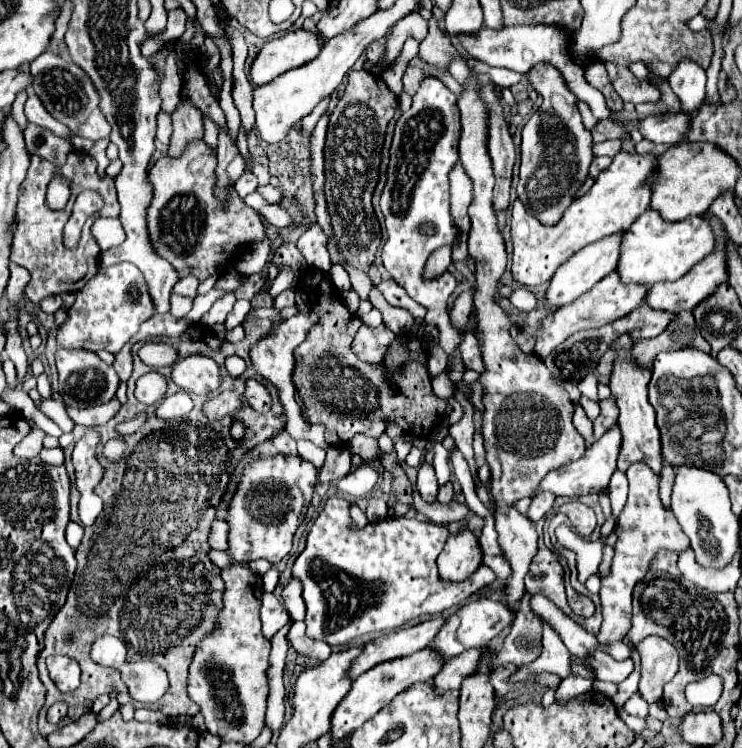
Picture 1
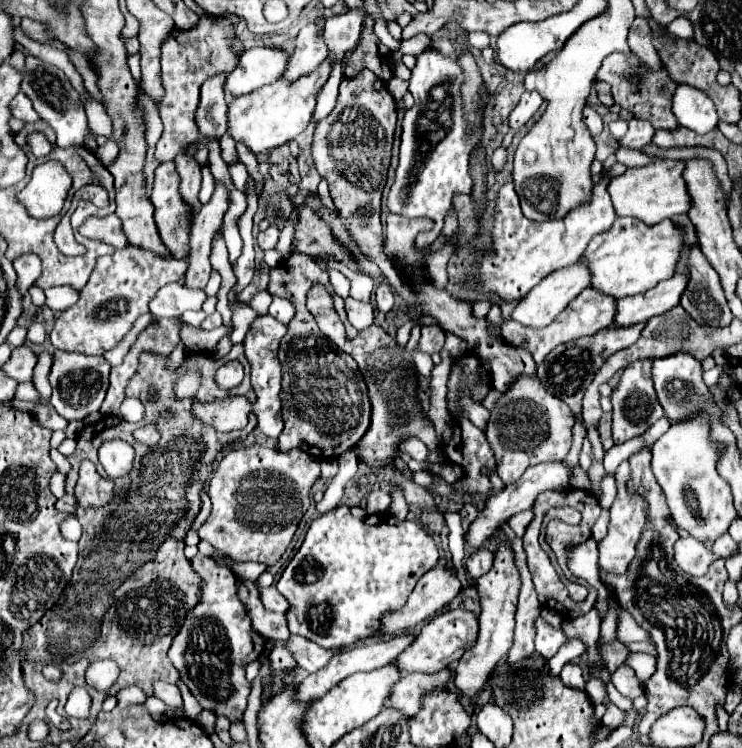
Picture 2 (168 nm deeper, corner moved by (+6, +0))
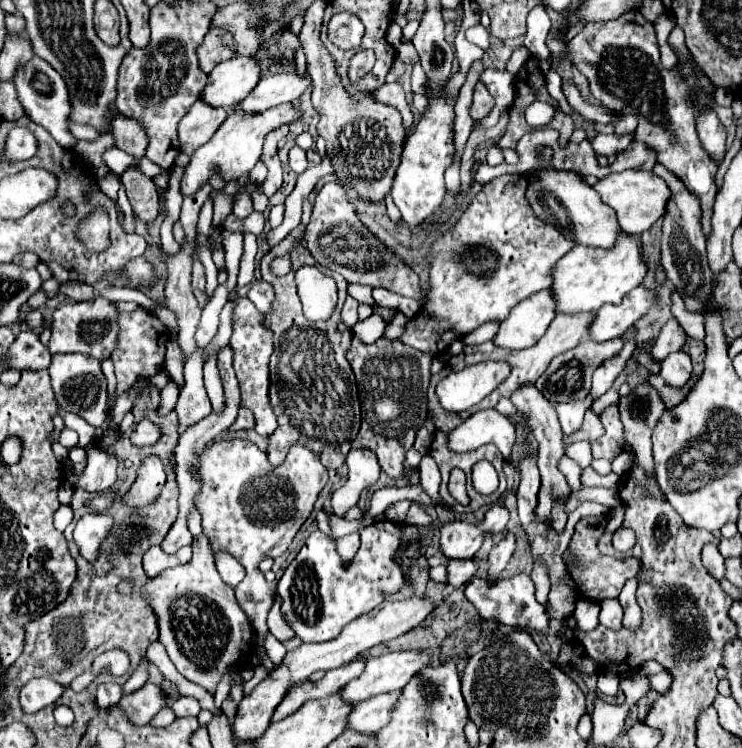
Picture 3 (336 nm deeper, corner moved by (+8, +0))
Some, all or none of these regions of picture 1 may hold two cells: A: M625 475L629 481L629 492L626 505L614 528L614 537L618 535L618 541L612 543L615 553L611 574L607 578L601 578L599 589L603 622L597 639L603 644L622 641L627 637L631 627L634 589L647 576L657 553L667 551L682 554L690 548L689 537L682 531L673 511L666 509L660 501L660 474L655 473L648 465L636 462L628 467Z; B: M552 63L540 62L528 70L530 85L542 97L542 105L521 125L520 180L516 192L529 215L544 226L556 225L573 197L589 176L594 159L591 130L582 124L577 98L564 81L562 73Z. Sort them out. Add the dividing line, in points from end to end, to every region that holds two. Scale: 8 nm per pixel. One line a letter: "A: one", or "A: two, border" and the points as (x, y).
A: one
B: one

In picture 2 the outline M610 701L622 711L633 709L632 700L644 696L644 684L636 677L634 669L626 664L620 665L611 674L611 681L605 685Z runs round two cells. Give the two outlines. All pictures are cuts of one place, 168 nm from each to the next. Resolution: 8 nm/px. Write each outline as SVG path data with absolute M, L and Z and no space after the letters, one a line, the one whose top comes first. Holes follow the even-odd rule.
M626 664L620 665L620 667L611 674L611 681L618 692L628 699L644 696L644 684L636 677L634 669L628 667Z
M608 681L605 685L607 688L608 697L610 697L610 701L616 705L616 707L620 708L622 711L628 711L633 709L632 700L628 699L626 696L622 696L621 693L614 687L612 681Z

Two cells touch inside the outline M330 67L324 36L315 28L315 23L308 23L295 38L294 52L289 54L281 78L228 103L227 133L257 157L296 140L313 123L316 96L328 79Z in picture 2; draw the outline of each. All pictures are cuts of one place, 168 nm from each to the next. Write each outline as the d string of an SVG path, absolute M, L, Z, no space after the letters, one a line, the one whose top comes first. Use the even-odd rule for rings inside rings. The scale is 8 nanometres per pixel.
M308 23L295 38L294 52L289 54L286 70L283 70L281 78L287 84L297 84L301 78L317 72L325 59L327 47L324 36L315 28L315 23Z
M327 58L320 64L317 72L301 78L297 84L287 84L286 80L279 78L253 93L233 98L228 103L227 133L234 142L246 145L257 157L261 156L260 153L266 156L271 150L296 140L313 123L316 96L328 79L330 67Z

